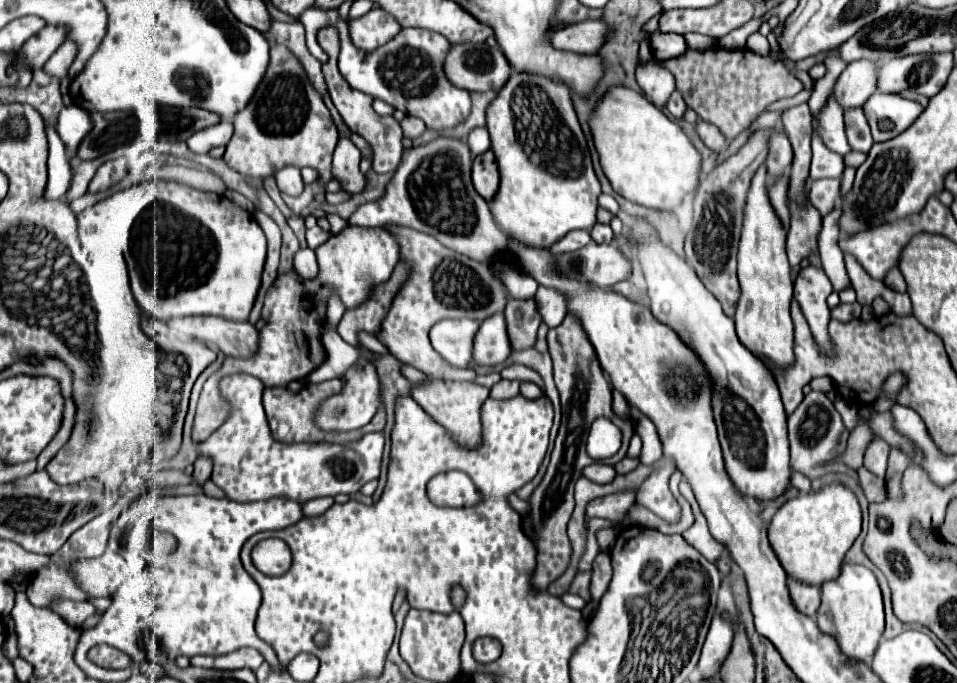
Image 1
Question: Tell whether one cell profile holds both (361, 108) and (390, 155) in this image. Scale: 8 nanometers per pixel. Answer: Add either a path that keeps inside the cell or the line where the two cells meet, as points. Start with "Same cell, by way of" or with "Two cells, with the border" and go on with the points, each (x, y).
Same cell, by way of (382, 134), (383, 147)

